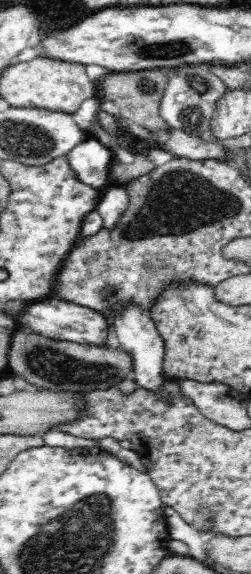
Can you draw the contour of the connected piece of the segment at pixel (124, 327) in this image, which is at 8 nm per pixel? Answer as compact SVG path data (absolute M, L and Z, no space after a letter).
M127 306L127 309L117 318L112 319L113 329L117 333L119 343L132 357L134 378L139 388L157 391L165 381L161 376L164 355L166 352L163 336L156 328L156 323L150 317L149 312L142 311L139 306Z

